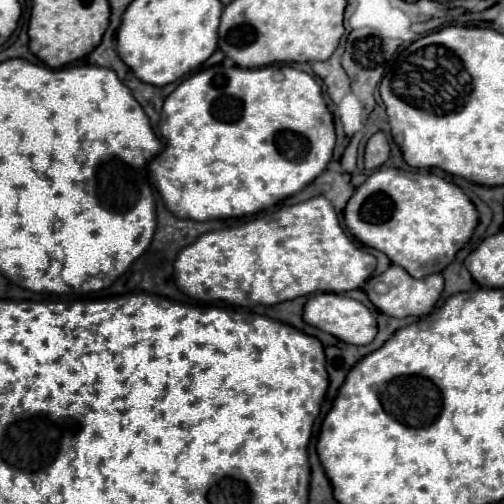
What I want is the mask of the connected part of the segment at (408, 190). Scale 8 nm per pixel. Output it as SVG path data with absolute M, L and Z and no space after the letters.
M378 169L350 197L344 223L364 245L388 255L414 279L440 273L468 243L478 225L478 211L464 191L428 170Z

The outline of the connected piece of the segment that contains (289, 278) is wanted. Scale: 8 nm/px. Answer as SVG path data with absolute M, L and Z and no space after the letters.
M326 197L280 207L240 227L200 235L174 261L176 287L198 301L226 301L238 307L276 305L302 295L364 287L376 269L376 257L358 249L342 231Z

